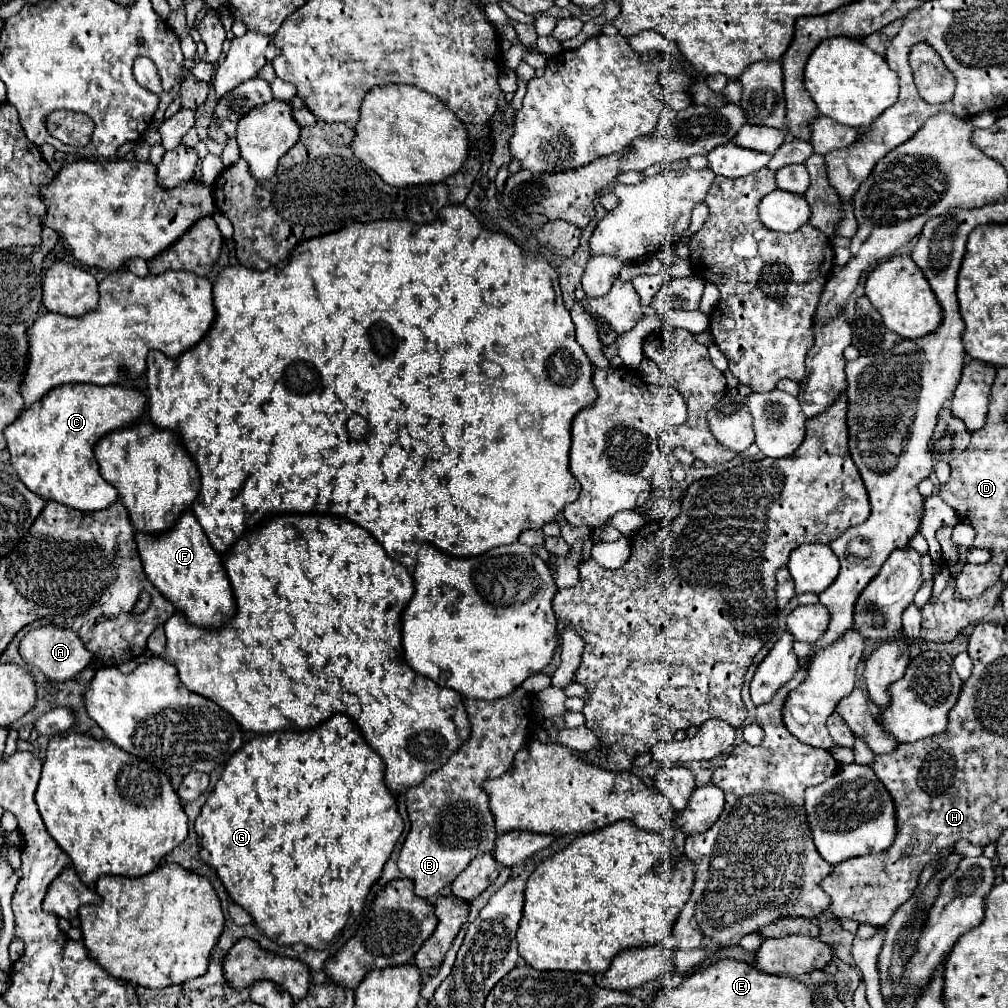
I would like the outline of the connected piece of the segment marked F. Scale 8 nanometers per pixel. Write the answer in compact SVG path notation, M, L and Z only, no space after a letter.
M192 513L182 515L176 531L170 531L170 535L160 535L158 539L142 539L142 535L136 535L136 543L152 585L176 607L176 611L184 613L194 627L216 631L234 617L236 601L224 561L210 547L206 533Z

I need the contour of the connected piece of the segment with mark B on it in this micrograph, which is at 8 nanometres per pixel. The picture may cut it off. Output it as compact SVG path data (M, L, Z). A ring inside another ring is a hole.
M522 687L496 701L466 699L464 705L472 725L470 739L462 743L442 769L406 791L410 831L398 855L398 869L402 877L414 881L418 897L428 899L436 895L440 889L452 885L476 855L494 851L498 831L482 783L506 773L512 767L514 755L526 745L532 701L532 693Z

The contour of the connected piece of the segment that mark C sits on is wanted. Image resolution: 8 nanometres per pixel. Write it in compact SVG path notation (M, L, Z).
M70 383L70 385L54 387L34 405L24 409L20 417L4 429L8 451L12 455L10 463L18 471L20 481L32 493L38 493L42 499L54 499L62 505L68 505L78 511L86 511L86 513L106 509L116 501L118 493L114 491L114 487L110 487L102 479L96 457L94 457L94 445L104 435L130 427L144 413L146 413L146 397L140 389L132 385L104 385L102 387L102 385L92 385L92 383Z

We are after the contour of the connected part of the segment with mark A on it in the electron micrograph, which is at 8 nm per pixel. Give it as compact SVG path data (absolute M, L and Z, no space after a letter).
M54 625L38 627L30 633L26 633L24 639L20 641L20 655L26 659L26 663L40 667L40 671L50 681L60 681L60 683L76 677L94 659L92 653L84 647L84 643L80 641L80 637L74 631L60 629L60 627L54 627Z

